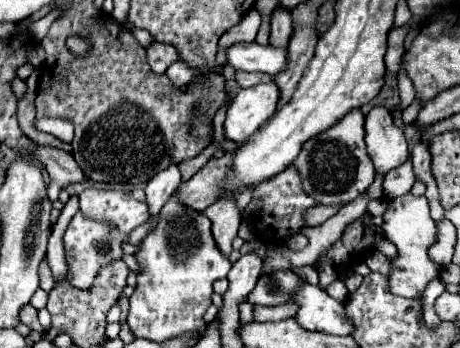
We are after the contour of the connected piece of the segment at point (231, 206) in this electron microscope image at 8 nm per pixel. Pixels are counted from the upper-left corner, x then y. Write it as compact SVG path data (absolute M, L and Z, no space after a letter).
M218 198L214 204L210 204L204 214L212 220L212 234L218 242L222 254L232 252L232 240L238 234L238 226L242 220L240 208L234 198Z

